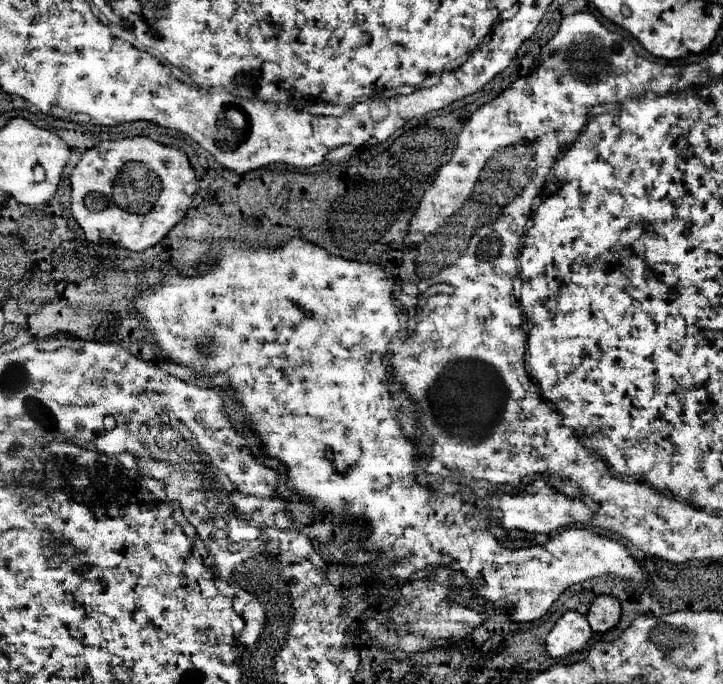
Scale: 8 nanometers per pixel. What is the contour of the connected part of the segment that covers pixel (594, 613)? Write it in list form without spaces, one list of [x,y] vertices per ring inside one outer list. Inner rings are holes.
[[[599,594],[589,608],[587,620],[593,628],[593,632],[607,632],[609,628],[617,626],[621,618],[621,604],[615,596],[607,596],[607,594]]]

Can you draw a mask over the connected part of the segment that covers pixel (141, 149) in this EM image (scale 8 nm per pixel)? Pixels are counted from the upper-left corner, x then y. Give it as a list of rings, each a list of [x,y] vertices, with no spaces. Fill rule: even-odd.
[[[147,136],[119,138],[87,150],[71,174],[71,214],[85,232],[87,242],[105,240],[133,252],[159,244],[167,232],[185,216],[193,196],[185,194],[185,184],[197,182],[195,170],[181,148],[159,144]],[[125,164],[141,164],[135,176],[121,180],[121,190],[113,198],[113,184]]]

